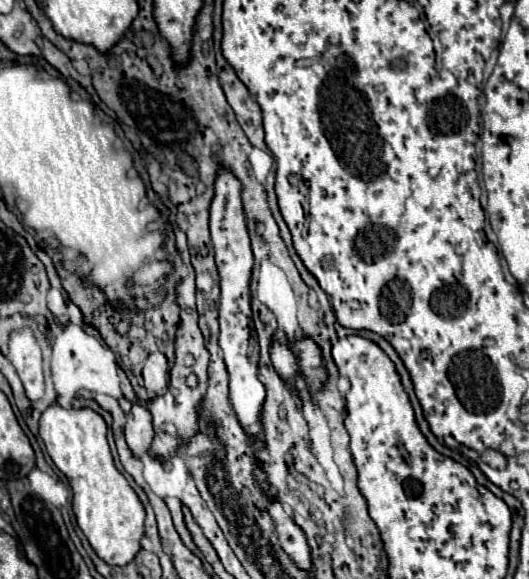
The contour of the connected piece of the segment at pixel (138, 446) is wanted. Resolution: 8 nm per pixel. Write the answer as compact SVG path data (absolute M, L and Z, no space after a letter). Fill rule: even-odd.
M134 401L130 413L128 413L128 421L126 421L126 443L132 449L132 453L136 457L142 457L154 439L154 427L152 427L152 413L146 407L146 403L142 401Z

